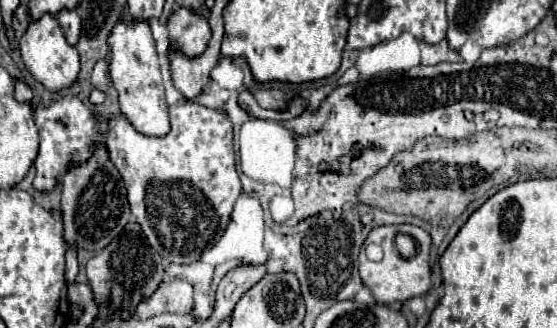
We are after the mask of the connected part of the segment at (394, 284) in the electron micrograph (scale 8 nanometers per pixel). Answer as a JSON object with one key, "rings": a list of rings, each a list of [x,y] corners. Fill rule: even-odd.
{"rings":[[[399,224],[399,226],[377,226],[371,230],[371,234],[367,236],[367,242],[375,242],[381,244],[381,248],[385,250],[385,256],[381,262],[371,262],[367,260],[365,252],[361,250],[359,254],[359,274],[363,278],[363,284],[371,290],[373,298],[381,304],[393,304],[393,302],[403,302],[409,300],[413,296],[423,296],[427,294],[427,290],[431,288],[431,278],[429,278],[429,246],[431,246],[431,236],[417,228],[417,226],[409,226],[409,224]],[[397,234],[409,234],[417,240],[417,254],[413,258],[403,258],[395,246],[395,238]]]}

